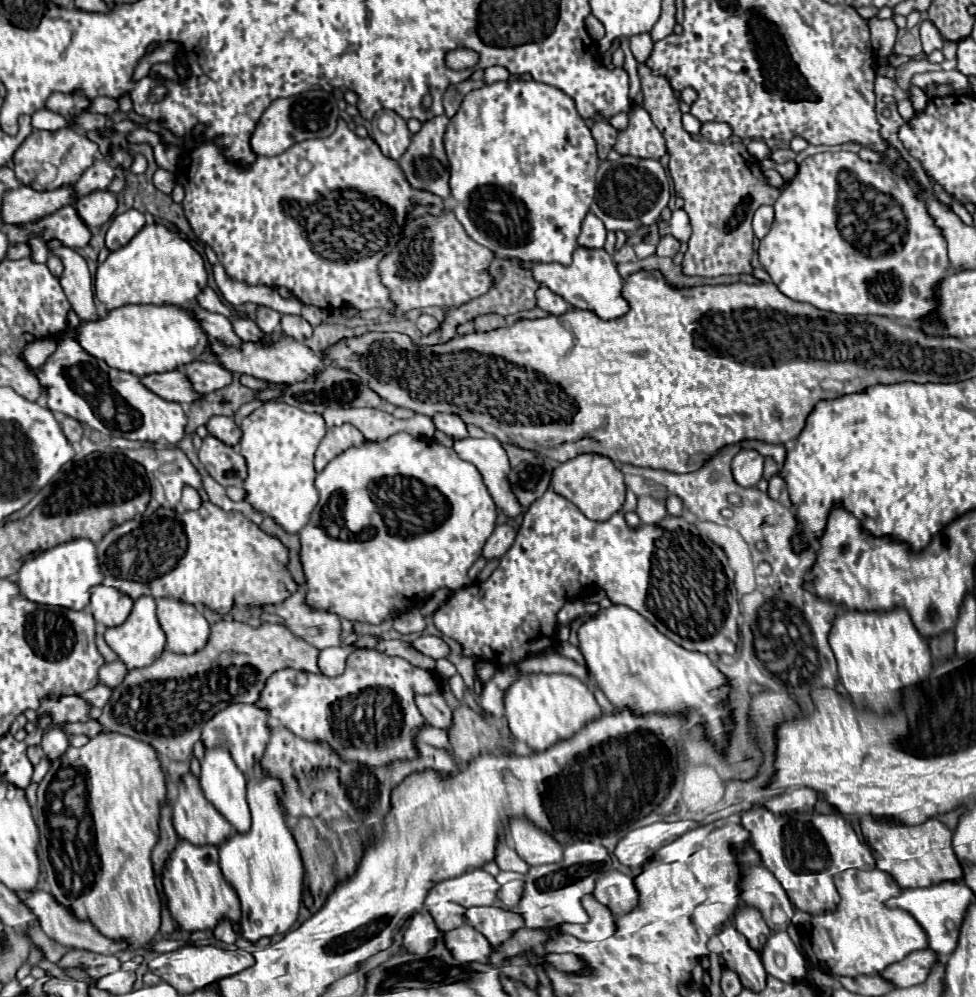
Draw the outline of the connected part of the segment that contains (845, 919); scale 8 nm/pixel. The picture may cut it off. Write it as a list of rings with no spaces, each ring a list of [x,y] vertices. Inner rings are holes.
[[[846,869],[834,877],[840,889],[840,903],[836,911],[812,917],[810,957],[816,959],[822,971],[834,977],[858,977],[882,973],[892,963],[902,961],[908,953],[928,947],[928,939],[918,921],[902,909],[888,909],[884,901],[900,893],[888,873],[880,869],[858,871]]]

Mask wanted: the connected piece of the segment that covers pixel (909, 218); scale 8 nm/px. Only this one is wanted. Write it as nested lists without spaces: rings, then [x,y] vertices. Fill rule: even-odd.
[[[824,151],[824,153],[816,153],[812,157],[806,157],[802,161],[802,165],[798,165],[798,173],[796,177],[784,185],[778,201],[774,203],[774,223],[770,233],[760,241],[760,263],[762,267],[768,271],[768,275],[772,277],[772,281],[776,283],[776,287],[788,295],[794,301],[804,301],[810,303],[818,309],[824,311],[832,311],[832,313],[850,313],[850,315],[886,315],[886,317],[896,317],[896,319],[906,319],[908,323],[920,323],[924,327],[930,329],[942,329],[942,321],[938,317],[938,285],[942,283],[942,279],[946,277],[950,259],[948,259],[948,249],[946,249],[946,239],[942,237],[942,229],[938,229],[938,225],[934,225],[934,219],[930,217],[924,199],[918,197],[918,191],[894,169],[890,169],[884,163],[872,165],[868,161],[862,161],[856,153],[850,151]],[[840,219],[854,219],[856,223],[852,227],[852,223],[848,221],[840,221]]]

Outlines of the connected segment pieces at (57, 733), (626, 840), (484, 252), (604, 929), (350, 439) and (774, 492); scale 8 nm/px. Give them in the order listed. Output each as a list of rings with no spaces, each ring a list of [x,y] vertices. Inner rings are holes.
[[[52,727],[52,729],[46,731],[44,737],[42,737],[42,749],[44,749],[44,753],[46,753],[46,757],[48,757],[50,761],[60,759],[62,753],[66,753],[68,747],[70,747],[68,735],[66,735],[62,729],[58,729],[58,727]]]
[[[674,821],[674,823],[652,823],[628,831],[616,845],[614,855],[622,865],[642,867],[662,845],[672,843],[686,831],[694,829],[694,821]]]
[[[414,205],[406,215],[398,245],[378,265],[380,281],[390,289],[390,301],[394,305],[390,315],[402,317],[412,309],[424,307],[454,309],[482,297],[482,293],[494,287],[490,273],[492,259],[494,253],[490,253],[490,249],[482,249],[482,245],[466,237],[466,231],[458,225],[450,209],[434,215],[428,205]]]
[[[586,895],[582,899],[582,905],[584,905],[590,921],[586,925],[557,926],[557,934],[574,935],[580,941],[604,941],[606,937],[610,937],[616,929],[614,915],[610,913],[610,909],[606,909],[606,905],[598,903],[592,895]]]
[[[344,423],[340,427],[328,429],[324,439],[318,445],[318,451],[316,451],[316,459],[314,459],[316,473],[320,473],[336,455],[344,453],[350,447],[358,447],[364,441],[366,441],[364,435],[350,423]]]
[[[774,475],[774,477],[768,481],[768,497],[770,497],[770,499],[774,499],[774,501],[778,501],[782,487],[784,487],[782,477],[780,477],[780,475]]]

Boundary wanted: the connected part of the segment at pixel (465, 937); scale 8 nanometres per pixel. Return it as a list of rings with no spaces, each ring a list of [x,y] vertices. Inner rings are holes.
[[[462,925],[458,929],[444,933],[444,943],[454,959],[460,963],[482,961],[488,963],[488,955],[492,951],[490,943],[470,925]]]

